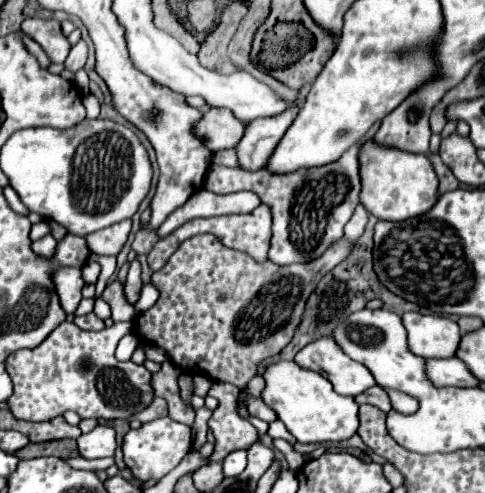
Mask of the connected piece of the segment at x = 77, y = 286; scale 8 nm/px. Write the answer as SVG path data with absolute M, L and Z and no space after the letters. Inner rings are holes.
M66 266L66 268L56 268L52 272L52 282L54 282L54 288L56 288L56 294L60 298L60 304L64 308L66 314L72 314L78 306L78 302L82 300L82 286L84 286L84 280L80 276L80 268L72 268L72 266Z

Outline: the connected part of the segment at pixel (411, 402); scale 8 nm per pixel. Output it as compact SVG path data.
M386 390L386 394L390 396L392 410L396 410L396 412L414 414L419 408L418 400L412 398L410 394L404 394L404 392L398 392L398 390Z

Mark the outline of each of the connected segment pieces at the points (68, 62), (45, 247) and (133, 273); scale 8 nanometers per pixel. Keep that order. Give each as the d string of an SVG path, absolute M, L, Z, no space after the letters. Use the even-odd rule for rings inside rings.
M80 40L76 46L72 46L72 48L70 48L68 58L64 60L66 70L70 70L70 72L78 72L80 68L84 68L84 64L86 64L86 56L88 56L86 42L84 42L84 40Z
M44 236L44 238L36 240L34 242L34 252L36 252L36 256L52 258L54 252L56 252L56 240L54 240L54 236Z
M134 260L130 264L130 270L128 270L128 280L126 280L126 286L124 286L124 292L126 292L126 298L136 304L136 300L140 298L140 288L142 288L142 280L140 280L140 262Z

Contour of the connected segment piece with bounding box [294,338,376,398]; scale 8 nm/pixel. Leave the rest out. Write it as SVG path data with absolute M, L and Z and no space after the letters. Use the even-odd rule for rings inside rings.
M320 338L310 342L296 354L294 360L302 368L326 376L334 390L344 396L354 398L376 384L368 368L344 356L344 352L340 352L340 346L336 346L332 338Z

